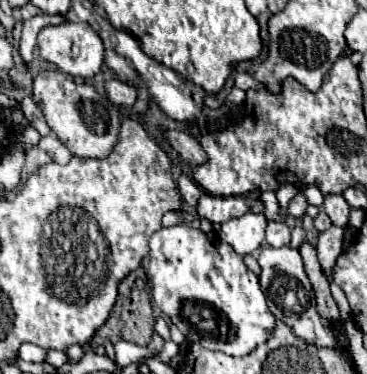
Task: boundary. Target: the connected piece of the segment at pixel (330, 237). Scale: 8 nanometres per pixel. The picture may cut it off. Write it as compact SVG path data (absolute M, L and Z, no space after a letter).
M330 226L326 232L320 232L318 236L318 260L322 264L322 268L328 272L328 276L332 276L332 266L338 258L338 254L342 252L342 242L344 242L344 228L340 226Z

